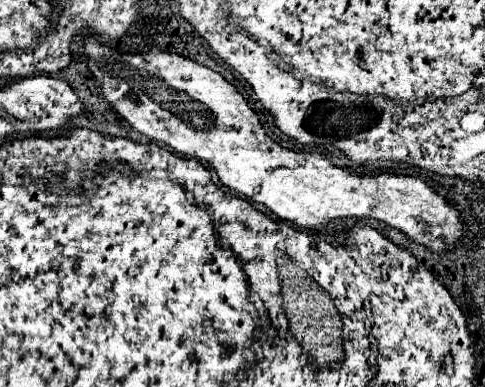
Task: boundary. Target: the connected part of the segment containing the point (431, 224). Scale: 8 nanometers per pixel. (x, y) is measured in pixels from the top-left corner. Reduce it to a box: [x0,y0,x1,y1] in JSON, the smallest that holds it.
[83,38,463,250]

